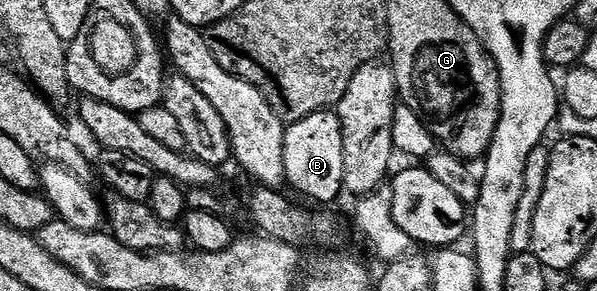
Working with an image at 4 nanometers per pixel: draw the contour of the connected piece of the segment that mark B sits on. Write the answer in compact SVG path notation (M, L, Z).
M336 110L311 113L311 117L303 117L303 121L286 126L283 165L286 184L307 198L317 203L329 203L343 195L343 129Z

